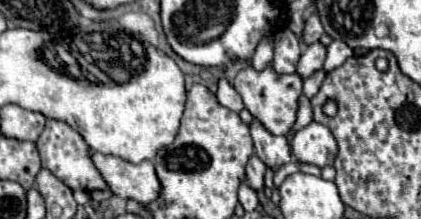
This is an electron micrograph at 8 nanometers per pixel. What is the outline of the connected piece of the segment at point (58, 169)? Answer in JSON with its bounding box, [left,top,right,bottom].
[36,119,108,191]

